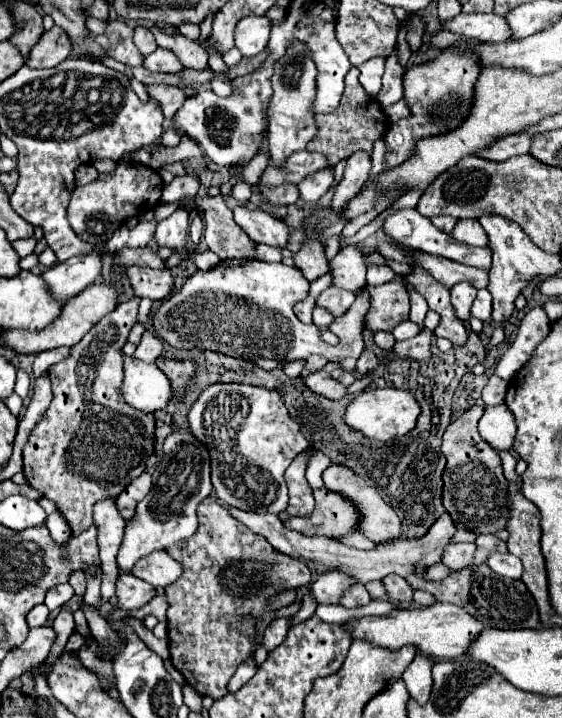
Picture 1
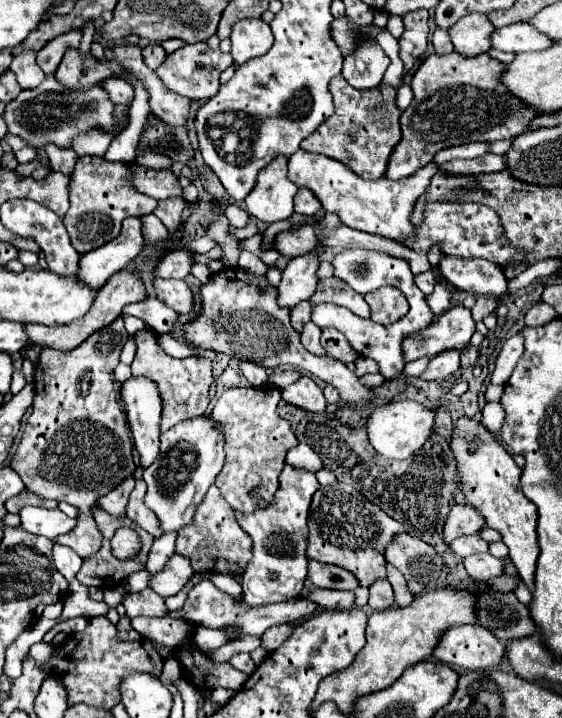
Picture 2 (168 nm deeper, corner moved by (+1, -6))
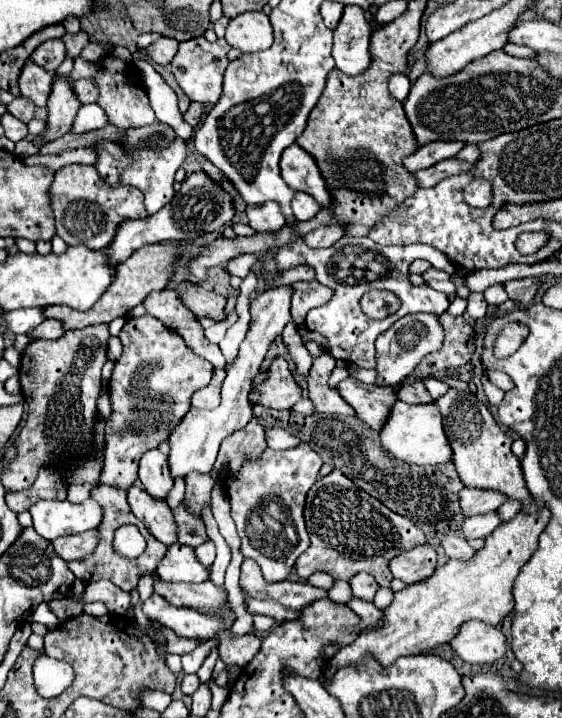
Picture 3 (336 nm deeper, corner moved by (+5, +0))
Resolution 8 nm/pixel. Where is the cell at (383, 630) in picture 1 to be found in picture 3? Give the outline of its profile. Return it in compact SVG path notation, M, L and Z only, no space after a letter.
M468 621L450 641L450 647L470 665L486 665L506 655L506 637L494 625Z

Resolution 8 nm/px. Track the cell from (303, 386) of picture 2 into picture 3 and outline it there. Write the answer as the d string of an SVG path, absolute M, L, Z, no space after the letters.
M276 357L268 367L268 377L252 387L250 403L270 409L290 409L296 401L300 401L300 385L288 369L286 359Z

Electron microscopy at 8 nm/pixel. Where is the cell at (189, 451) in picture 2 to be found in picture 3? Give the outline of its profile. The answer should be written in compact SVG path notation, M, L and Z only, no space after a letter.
M278 287L278 289L268 289L260 293L252 303L250 303L250 327L246 333L246 339L240 345L238 357L226 371L226 379L222 385L222 403L212 409L190 409L188 415L182 419L182 423L174 429L174 433L168 439L170 445L170 471L172 477L186 477L190 471L200 471L200 473L210 473L212 465L218 455L218 447L222 439L232 435L234 431L246 427L246 423L252 419L252 405L248 401L248 393L252 389L252 379L258 375L262 361L266 357L268 345L282 335L282 329L290 321L290 297L292 297L292 287Z

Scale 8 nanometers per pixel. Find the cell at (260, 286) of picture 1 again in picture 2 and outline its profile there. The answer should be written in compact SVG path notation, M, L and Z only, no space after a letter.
M224 267L200 285L198 297L200 313L182 325L182 341L190 347L212 349L238 361L256 363L264 369L278 369L282 365L296 367L324 383L332 383L340 391L340 397L352 407L370 403L370 389L360 385L358 377L346 367L346 363L330 355L314 355L302 345L300 333L290 325L290 309L278 305L278 289L268 283L266 275L254 277L240 267Z

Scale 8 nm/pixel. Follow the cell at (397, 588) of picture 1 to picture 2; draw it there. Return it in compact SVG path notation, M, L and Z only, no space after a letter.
M378 579L370 585L370 599L368 599L368 607L372 611L382 611L394 605L394 589L390 585L388 579Z

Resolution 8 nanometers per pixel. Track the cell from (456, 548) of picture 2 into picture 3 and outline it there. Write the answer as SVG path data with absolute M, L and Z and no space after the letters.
M498 513L474 515L474 517L470 517L470 519L464 521L462 535L466 539L486 539L500 523L502 523L502 519L498 519Z

